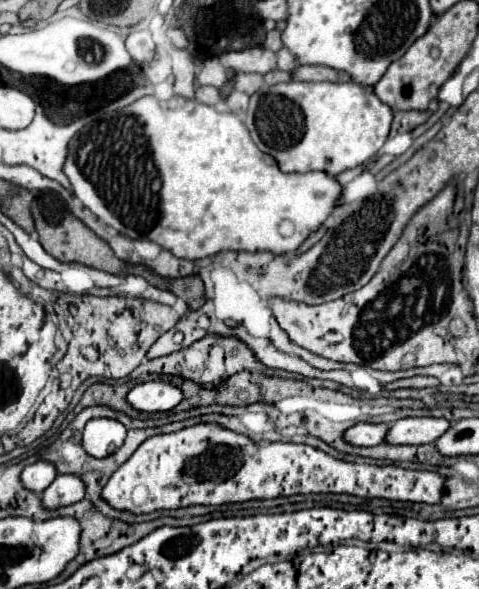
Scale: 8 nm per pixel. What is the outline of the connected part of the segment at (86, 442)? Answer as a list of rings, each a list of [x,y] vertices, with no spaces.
[[[91,418],[83,430],[83,448],[93,458],[105,458],[117,452],[127,436],[127,428],[119,420]]]

